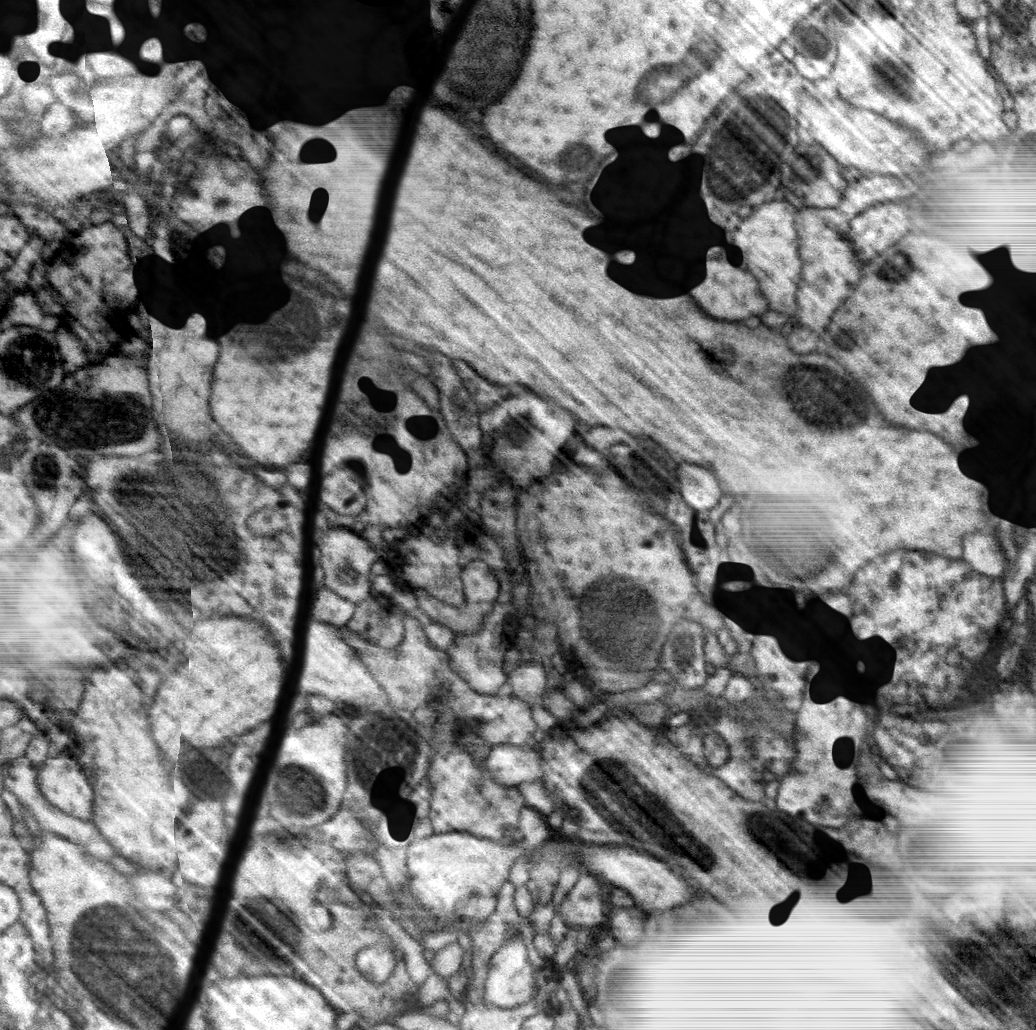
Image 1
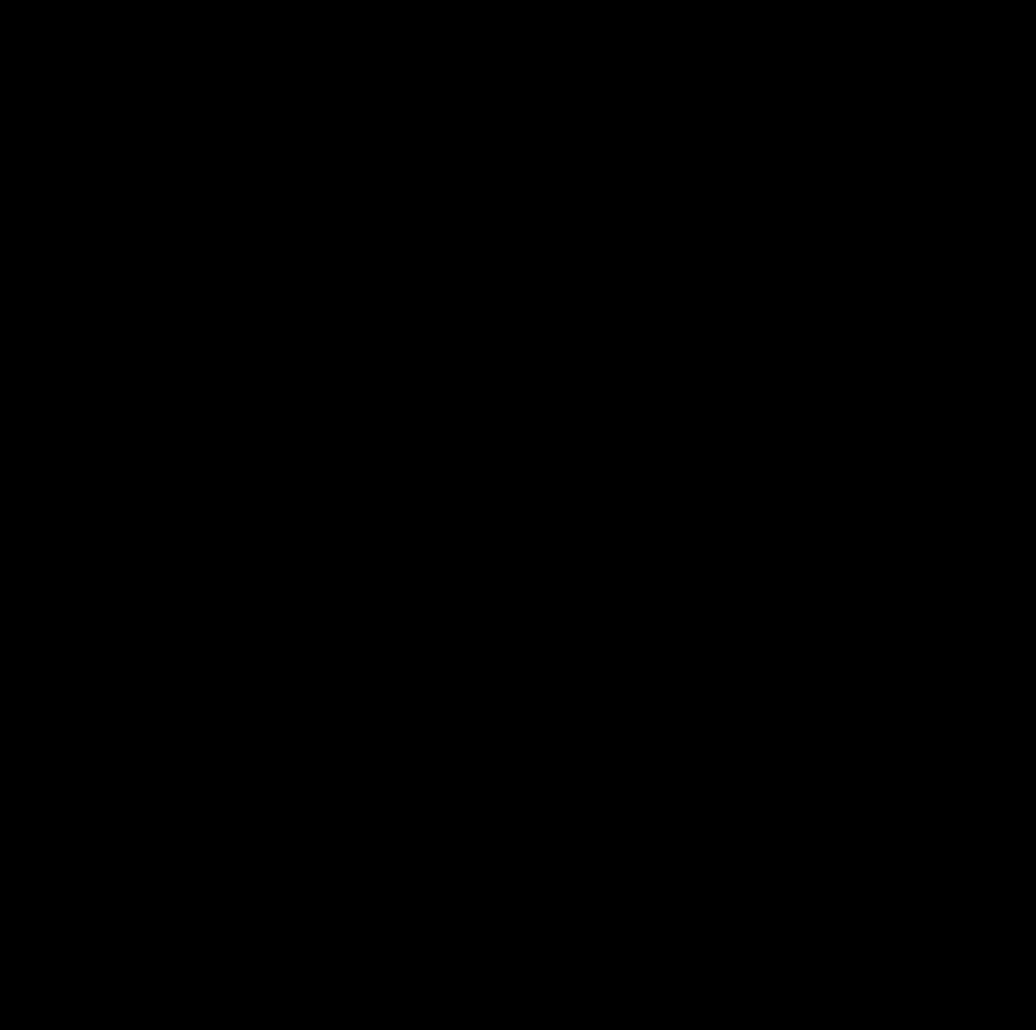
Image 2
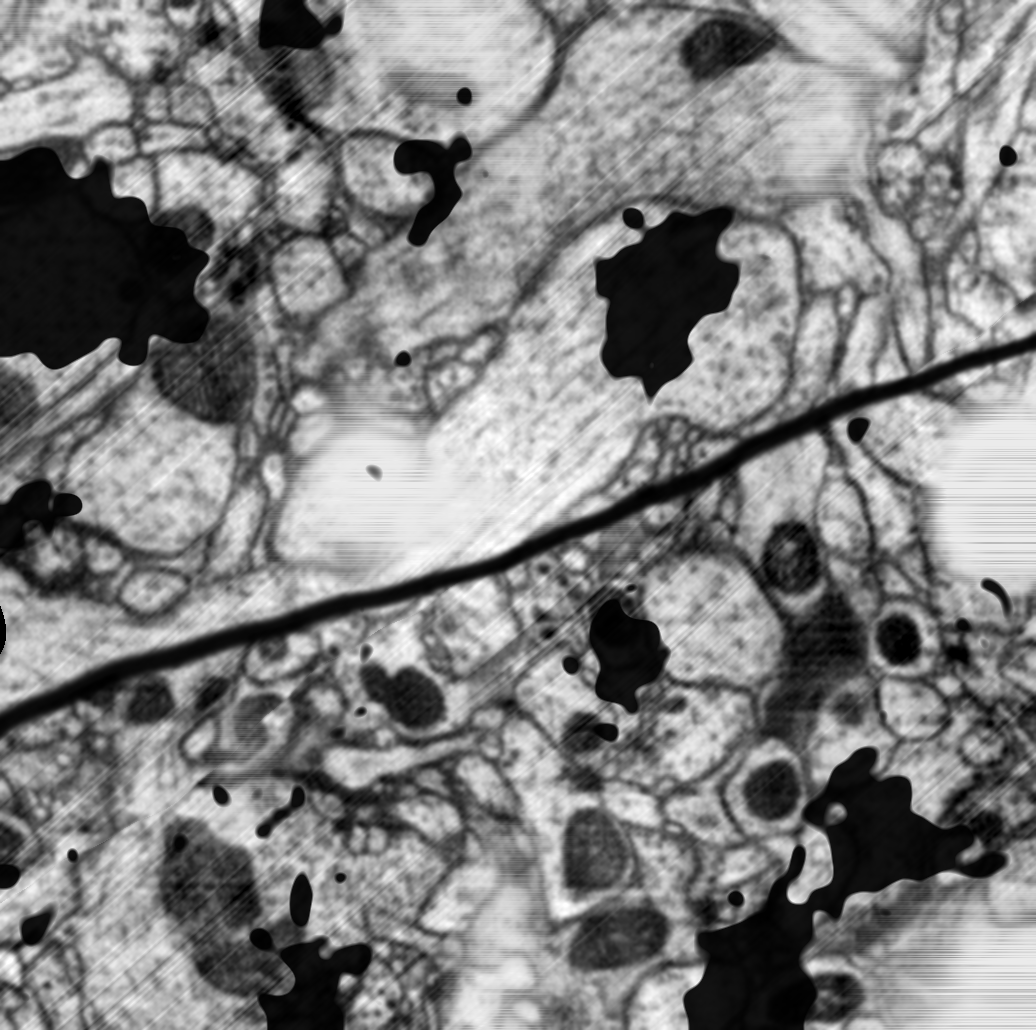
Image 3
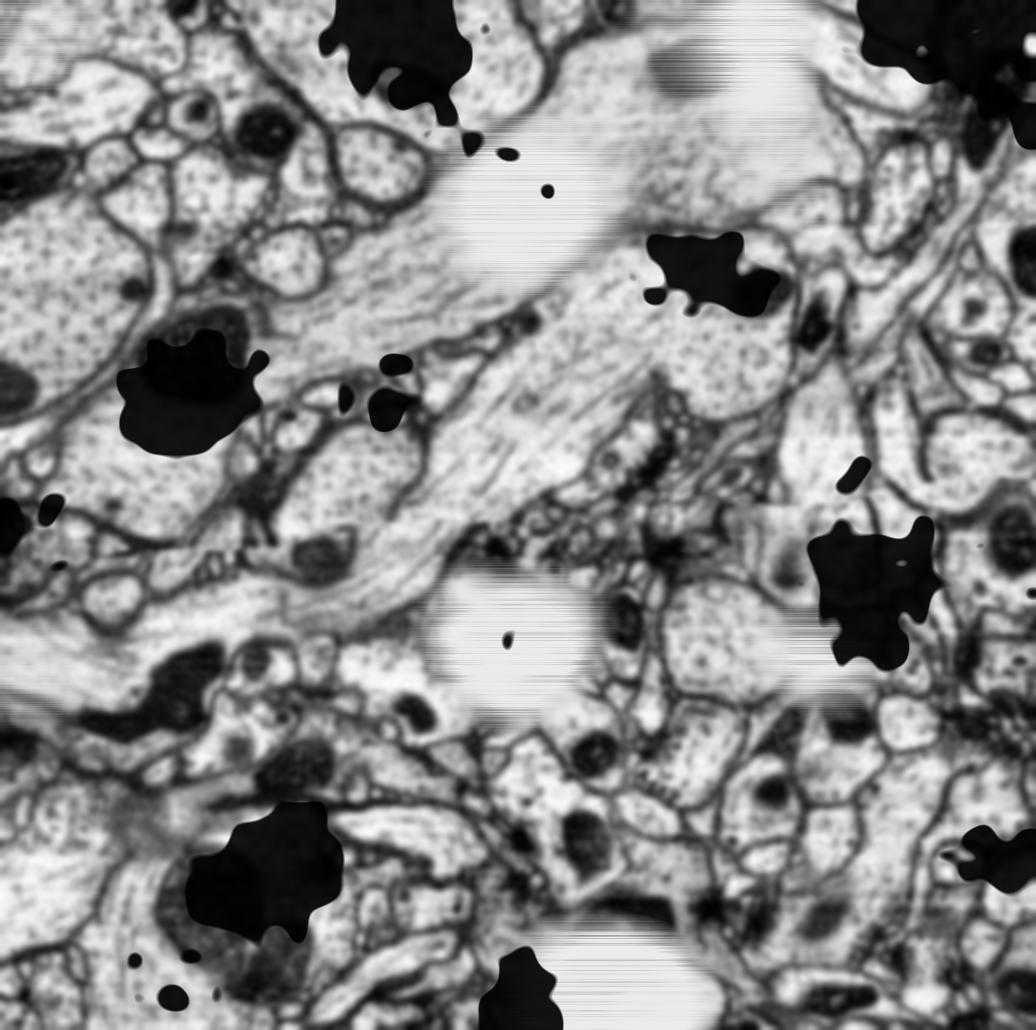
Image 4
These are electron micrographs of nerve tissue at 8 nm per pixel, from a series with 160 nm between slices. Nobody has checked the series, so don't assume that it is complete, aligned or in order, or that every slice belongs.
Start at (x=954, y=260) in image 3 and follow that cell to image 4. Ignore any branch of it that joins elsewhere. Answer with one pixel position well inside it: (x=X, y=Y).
(x=974, y=305)

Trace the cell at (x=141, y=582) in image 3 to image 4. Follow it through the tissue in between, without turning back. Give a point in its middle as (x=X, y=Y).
(x=111, y=600)

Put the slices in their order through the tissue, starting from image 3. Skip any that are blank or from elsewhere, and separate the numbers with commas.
3, 4, 1

